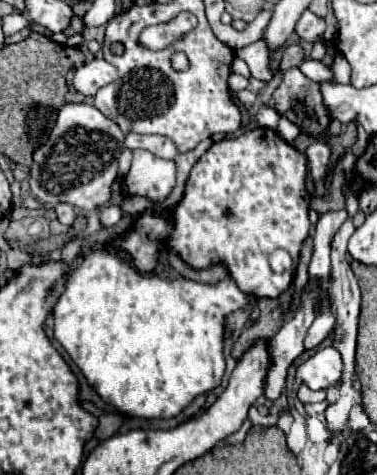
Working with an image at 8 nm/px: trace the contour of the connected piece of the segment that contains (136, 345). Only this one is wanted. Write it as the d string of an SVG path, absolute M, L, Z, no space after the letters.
M97 250L91 252L83 258L81 266L77 270L73 270L67 276L67 288L63 292L63 296L59 298L57 306L53 308L53 318L55 318L55 340L67 350L67 354L71 356L71 360L81 368L81 372L85 374L87 382L97 390L97 394L111 406L115 406L119 412L127 414L127 416L137 416L137 418L173 418L177 416L185 406L189 406L193 402L193 398L197 398L203 392L213 390L215 386L221 384L223 372L225 372L225 358L223 358L223 320L227 314L247 308L251 306L253 296L241 292L237 288L237 284L233 282L233 278L225 278L215 286L209 284L197 284L185 278L179 278L175 282L163 280L155 274L139 274L133 266L129 266L125 260L117 258L115 254L109 254L107 250Z

